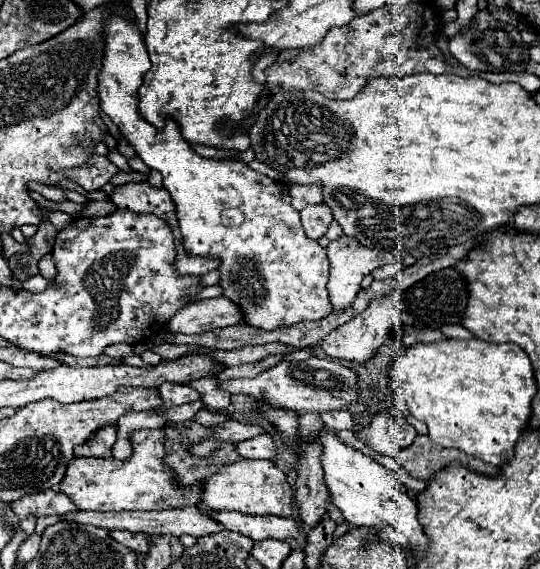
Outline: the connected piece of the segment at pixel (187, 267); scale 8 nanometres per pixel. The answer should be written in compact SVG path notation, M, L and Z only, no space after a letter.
M183 255L179 261L175 261L175 271L179 275L205 275L219 267L217 259L203 259L203 257L187 257Z

